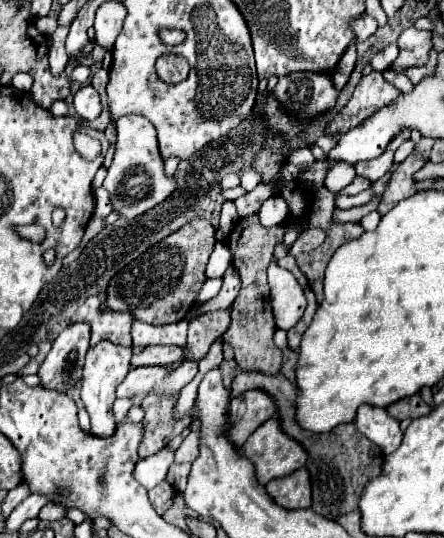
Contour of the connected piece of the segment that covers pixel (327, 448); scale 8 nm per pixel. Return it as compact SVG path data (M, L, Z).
M240 372L232 380L232 396L242 394L250 388L264 388L270 396L274 396L278 404L278 412L282 418L282 428L288 436L298 440L306 452L308 452L308 462L306 468L310 470L312 478L312 510L322 514L328 520L336 520L342 514L348 514L352 510L358 510L360 496L366 488L366 484L382 474L382 464L384 464L384 452L372 444L368 438L364 438L356 426L350 424L338 424L330 432L310 432L300 428L296 422L296 400L298 400L298 388L284 378L282 374L276 376L266 376L260 372Z

